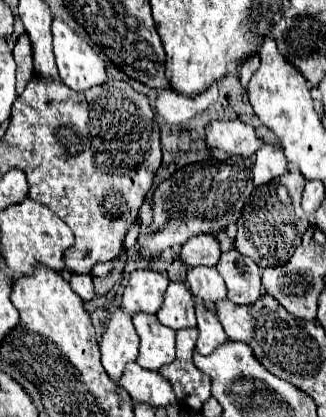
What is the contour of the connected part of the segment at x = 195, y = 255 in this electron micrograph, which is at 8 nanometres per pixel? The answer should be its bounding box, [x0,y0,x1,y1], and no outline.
[181,235,221,267]

